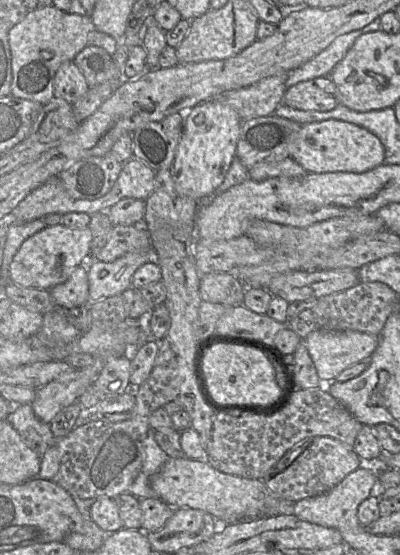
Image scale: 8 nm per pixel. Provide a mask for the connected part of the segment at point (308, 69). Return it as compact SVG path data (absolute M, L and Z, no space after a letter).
M376 18L362 29L337 37L327 48L304 65L287 73L285 88L299 82L329 76L335 66L345 57L358 37L365 33L381 30L380 18Z

